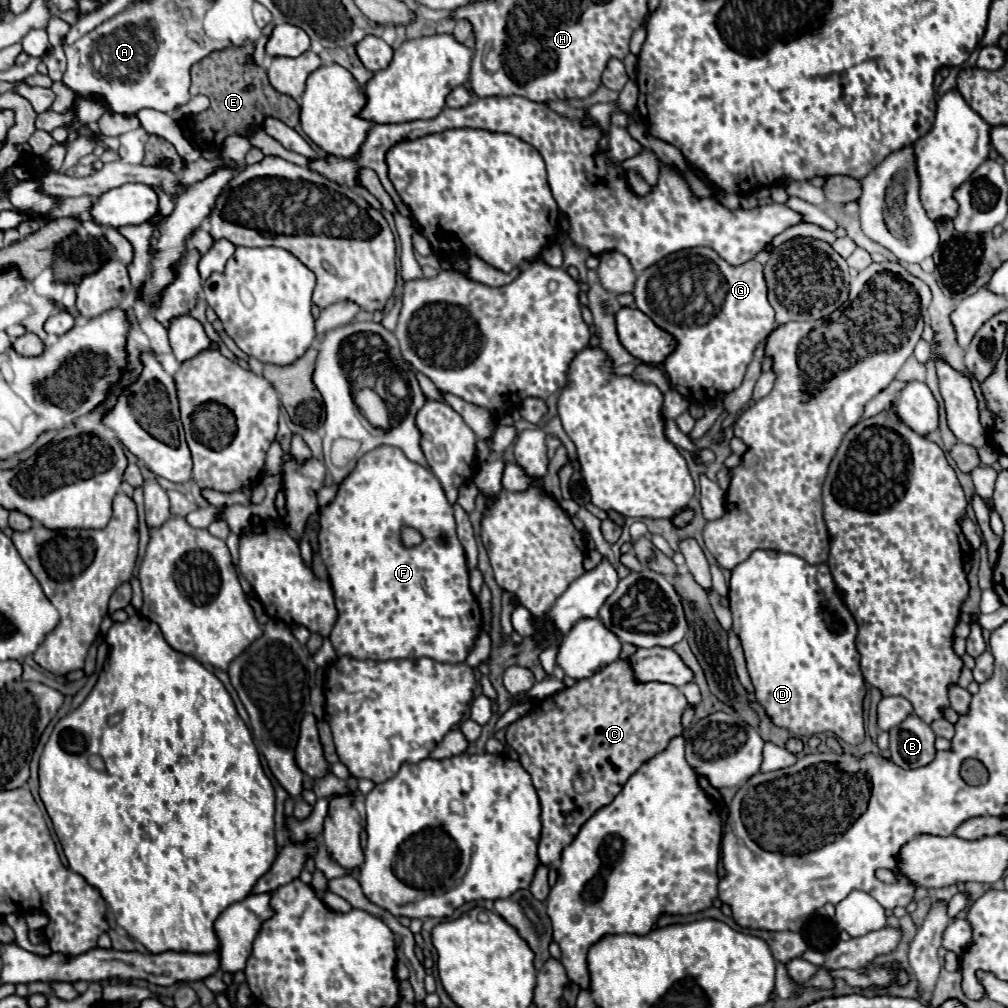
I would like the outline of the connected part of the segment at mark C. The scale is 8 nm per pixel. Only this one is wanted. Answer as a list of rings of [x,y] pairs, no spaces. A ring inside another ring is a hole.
[[[618,659],[618,661],[610,663],[610,665],[606,665],[604,669],[596,671],[592,677],[578,681],[574,687],[568,687],[568,689],[560,691],[560,693],[554,693],[554,695],[548,697],[548,699],[536,701],[534,707],[532,707],[532,711],[530,711],[528,715],[524,715],[522,719],[518,719],[518,721],[514,721],[512,725],[508,725],[508,729],[506,729],[506,743],[520,755],[520,763],[522,763],[522,767],[530,773],[532,783],[534,783],[534,787],[536,787],[536,793],[538,793],[538,797],[540,797],[540,807],[542,807],[542,815],[540,815],[540,819],[542,819],[542,833],[540,833],[540,845],[538,845],[538,859],[540,859],[542,865],[550,867],[552,861],[558,861],[560,855],[562,855],[562,851],[564,851],[564,847],[568,847],[568,845],[574,841],[574,837],[576,837],[576,833],[580,831],[580,827],[582,827],[598,809],[602,809],[604,805],[610,805],[610,803],[614,801],[614,797],[622,791],[620,781],[628,781],[628,779],[640,769],[642,763],[646,763],[646,761],[650,761],[654,755],[662,753],[662,751],[668,747],[668,743],[670,743],[676,735],[682,733],[680,717],[682,717],[682,713],[684,713],[686,707],[688,707],[686,697],[680,693],[678,687],[668,685],[668,683],[656,683],[656,681],[652,681],[652,683],[636,683],[634,677],[632,677],[632,669],[630,669],[628,661]],[[574,785],[584,785],[584,793],[578,793],[578,791],[574,789]]]

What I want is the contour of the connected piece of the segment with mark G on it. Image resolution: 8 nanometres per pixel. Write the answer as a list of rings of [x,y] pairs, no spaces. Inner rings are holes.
[[[708,247],[682,249],[650,265],[638,275],[632,295],[636,299],[636,307],[674,337],[676,347],[664,359],[662,369],[670,377],[672,389],[692,403],[706,403],[712,401],[718,391],[738,389],[756,345],[774,329],[774,309],[768,303],[768,287],[762,265],[758,261],[748,261],[732,267]]]

